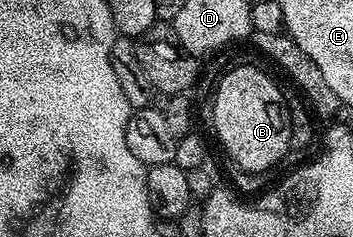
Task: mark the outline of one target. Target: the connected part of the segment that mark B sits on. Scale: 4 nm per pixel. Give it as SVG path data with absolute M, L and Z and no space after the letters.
M234 67L214 91L214 131L222 147L246 171L266 171L290 151L290 118L283 88L278 88L258 67Z

